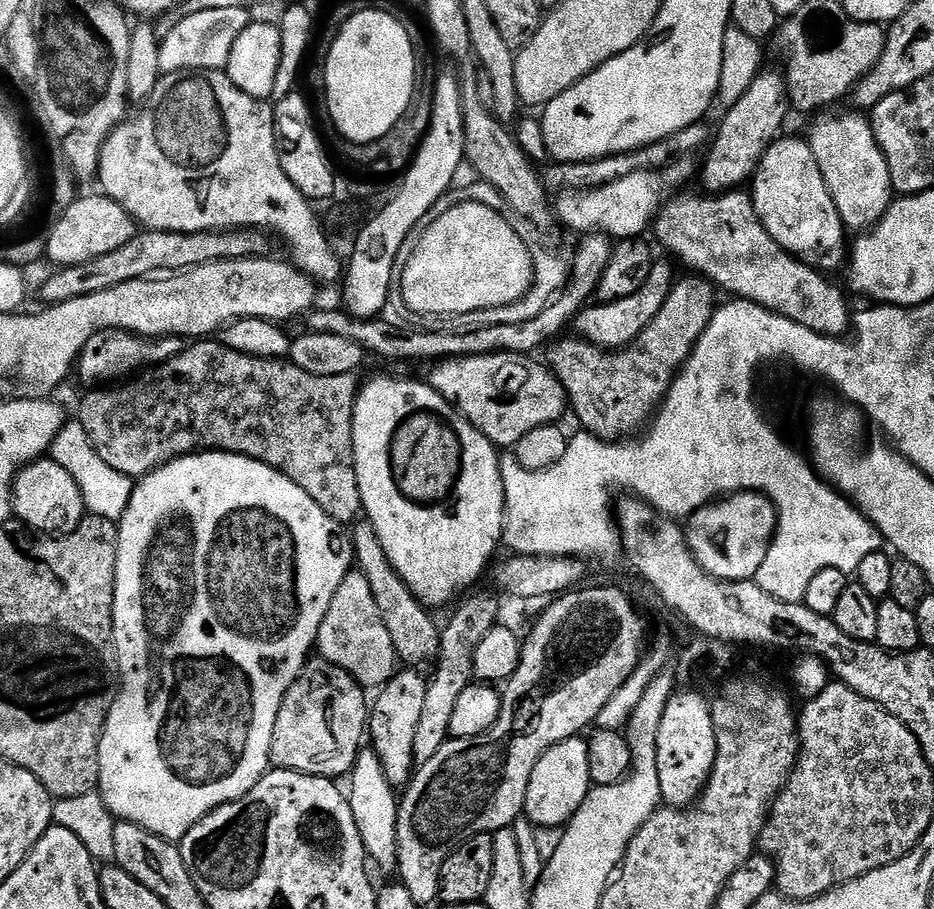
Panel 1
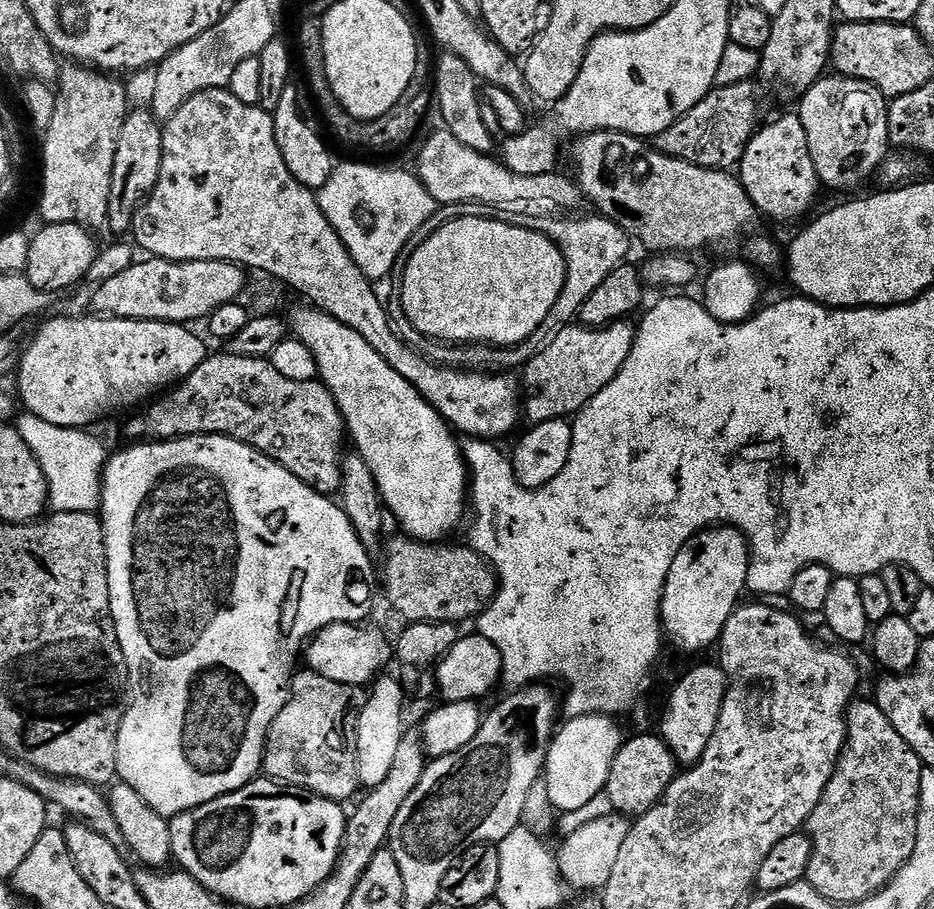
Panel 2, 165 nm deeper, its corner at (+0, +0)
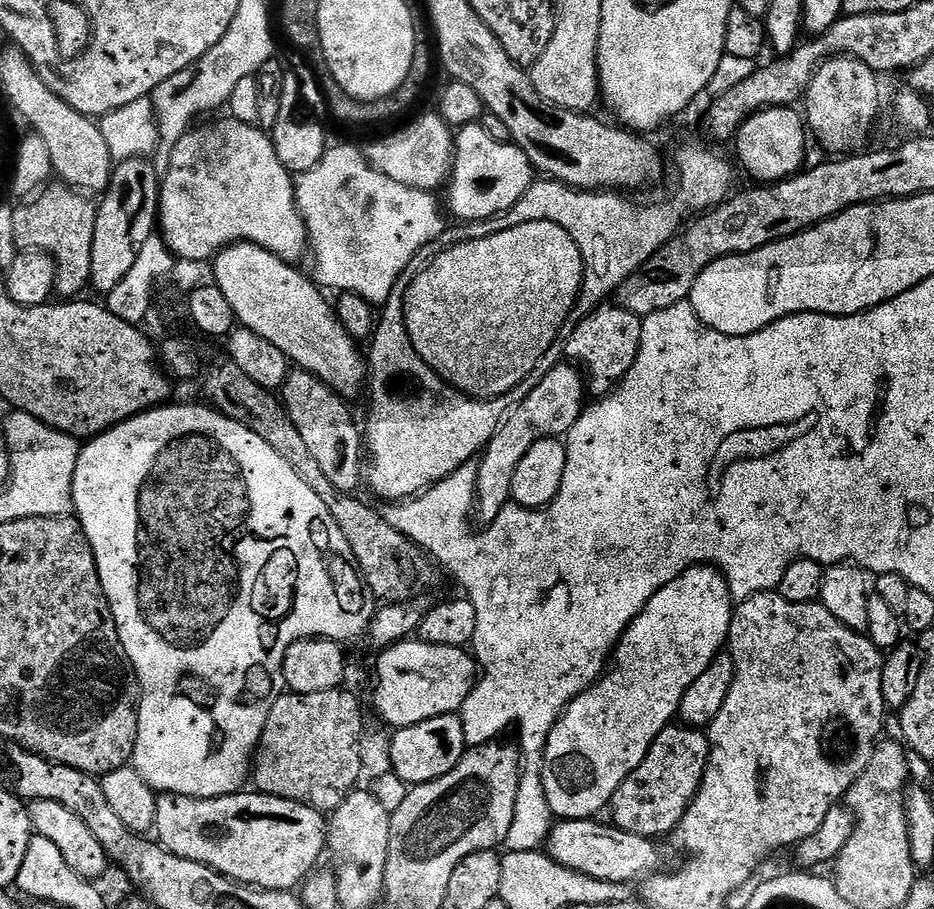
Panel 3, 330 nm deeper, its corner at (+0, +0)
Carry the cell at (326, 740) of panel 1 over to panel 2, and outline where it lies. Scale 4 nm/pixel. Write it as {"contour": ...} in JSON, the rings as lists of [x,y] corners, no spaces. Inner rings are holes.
{"contour":[[[311,670],[297,671],[292,677],[288,700],[278,718],[274,718],[264,743],[263,775],[290,788],[337,802],[345,802],[356,791],[361,791],[356,761],[356,718],[362,700],[360,692],[355,684],[330,682],[330,678],[322,678],[322,674]]]}

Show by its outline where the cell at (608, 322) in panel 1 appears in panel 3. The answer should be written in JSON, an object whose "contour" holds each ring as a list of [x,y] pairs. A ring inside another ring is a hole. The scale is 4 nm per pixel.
{"contour":[[[561,362],[542,378],[539,386],[534,386],[526,398],[522,398],[508,414],[507,420],[500,423],[496,436],[490,438],[476,464],[476,498],[474,520],[477,525],[487,526],[502,512],[512,500],[512,479],[518,462],[539,440],[567,437],[568,432],[578,422],[586,407],[586,380],[579,367]]]}

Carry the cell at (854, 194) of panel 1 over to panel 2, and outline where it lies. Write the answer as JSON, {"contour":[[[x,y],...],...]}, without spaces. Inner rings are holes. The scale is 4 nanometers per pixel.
{"contour":[[[828,74],[810,86],[808,93],[799,97],[798,104],[802,130],[806,130],[806,146],[810,146],[814,170],[825,189],[840,192],[843,188],[856,188],[879,173],[890,152],[889,101],[876,87],[864,80]]]}

